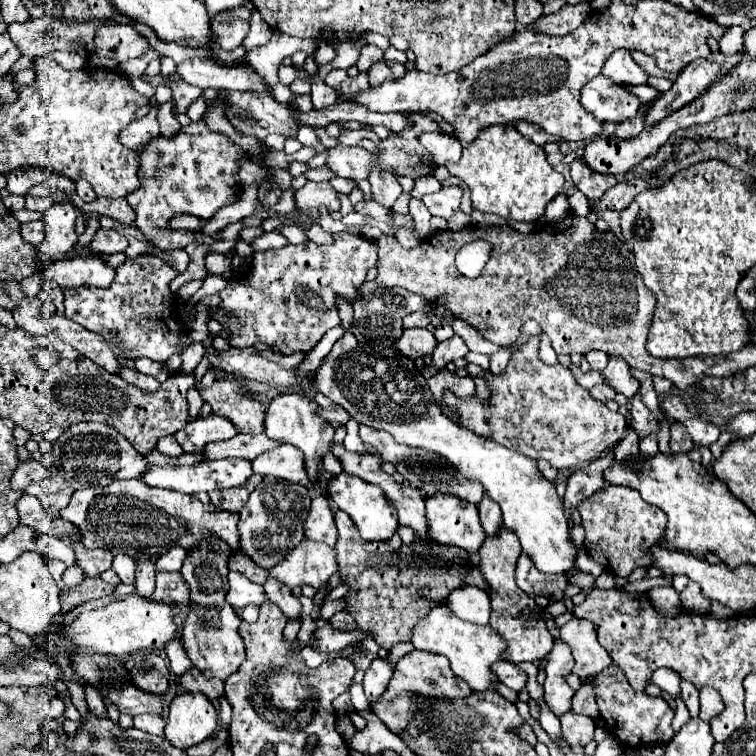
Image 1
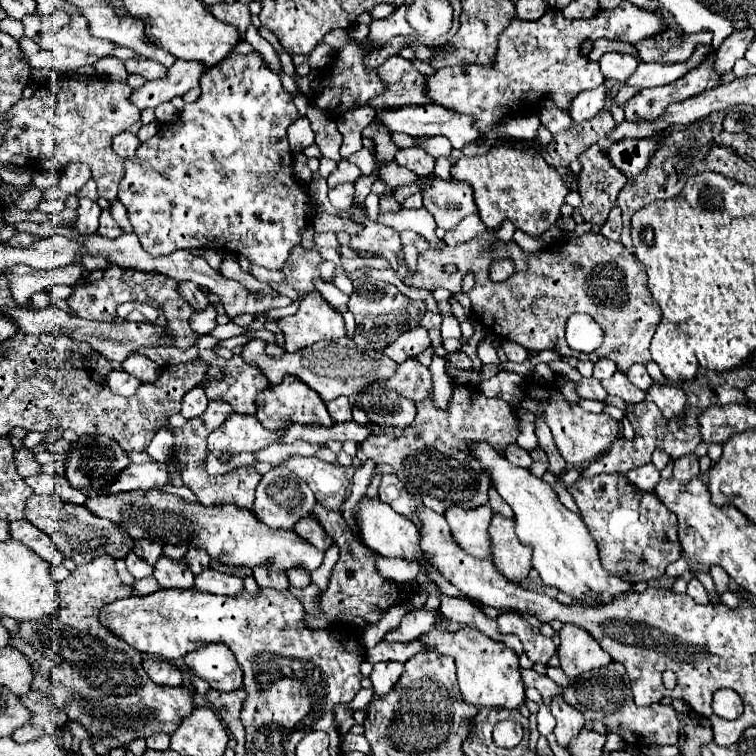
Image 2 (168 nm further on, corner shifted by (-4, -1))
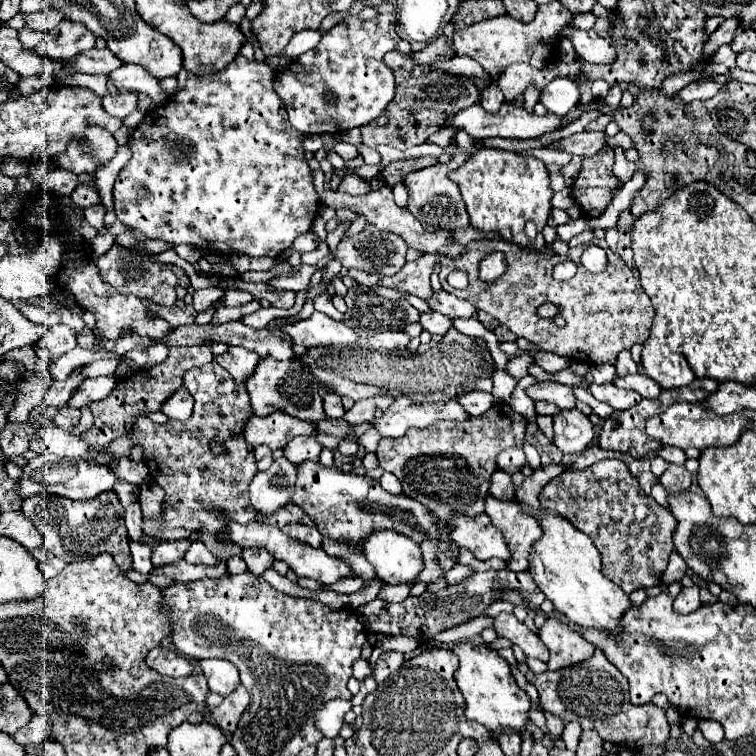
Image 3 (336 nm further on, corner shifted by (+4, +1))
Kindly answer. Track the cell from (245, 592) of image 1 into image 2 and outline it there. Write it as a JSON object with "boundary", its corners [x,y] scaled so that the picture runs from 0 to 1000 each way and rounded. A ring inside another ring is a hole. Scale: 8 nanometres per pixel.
{"boundary":[[[272,753],[265,761],[259,761],[257,774],[265,782],[275,782],[283,787],[302,787],[302,790],[315,790],[323,782],[323,766],[283,753]]]}

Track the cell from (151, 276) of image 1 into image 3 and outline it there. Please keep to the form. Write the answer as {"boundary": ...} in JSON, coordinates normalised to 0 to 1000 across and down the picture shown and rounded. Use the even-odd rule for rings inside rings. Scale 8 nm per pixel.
{"boundary":[[[151,321],[138,337],[132,337],[127,343],[127,351],[132,353],[132,364],[135,364],[135,372],[146,374],[148,380],[153,380],[159,388],[172,388],[172,390],[180,390],[185,396],[201,396],[212,403],[220,403],[220,406],[228,406],[233,403],[233,388],[230,388],[230,380],[233,377],[241,377],[246,380],[251,374],[249,364],[233,353],[233,351],[217,351],[217,348],[206,348],[204,343],[204,335],[201,332],[183,332],[177,327],[167,329],[161,327],[159,321]]]}

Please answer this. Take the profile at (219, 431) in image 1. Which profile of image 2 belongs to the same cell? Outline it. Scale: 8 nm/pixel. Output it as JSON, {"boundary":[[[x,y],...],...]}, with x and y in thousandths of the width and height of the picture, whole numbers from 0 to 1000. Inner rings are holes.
{"boundary":[[[307,546],[288,567],[275,575],[275,597],[286,604],[291,599],[336,599],[357,586],[365,586],[370,575],[373,570],[349,567],[336,549]]]}

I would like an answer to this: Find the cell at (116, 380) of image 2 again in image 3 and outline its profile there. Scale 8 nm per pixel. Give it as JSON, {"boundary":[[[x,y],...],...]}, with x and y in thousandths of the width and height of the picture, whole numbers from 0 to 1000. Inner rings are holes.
{"boundary":[[[124,499],[124,501],[114,501],[103,509],[101,520],[93,525],[90,536],[98,541],[108,541],[111,536],[119,536],[124,530],[140,528],[148,515],[151,515],[153,501],[151,499]]]}

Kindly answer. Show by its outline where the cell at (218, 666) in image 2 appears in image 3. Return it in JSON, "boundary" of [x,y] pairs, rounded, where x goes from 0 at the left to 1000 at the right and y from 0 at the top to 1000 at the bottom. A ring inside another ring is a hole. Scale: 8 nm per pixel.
{"boundary":[[[270,872],[265,874],[265,885],[275,898],[275,909],[283,917],[291,919],[304,919],[315,901],[315,888],[310,885],[310,880],[304,874],[296,872]]]}

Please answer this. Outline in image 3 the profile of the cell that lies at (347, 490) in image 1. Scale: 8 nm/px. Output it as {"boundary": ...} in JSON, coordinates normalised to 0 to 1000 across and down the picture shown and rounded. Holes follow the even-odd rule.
{"boundary":[[[492,705],[484,710],[481,731],[511,774],[548,774],[561,753],[556,721],[529,705]]]}

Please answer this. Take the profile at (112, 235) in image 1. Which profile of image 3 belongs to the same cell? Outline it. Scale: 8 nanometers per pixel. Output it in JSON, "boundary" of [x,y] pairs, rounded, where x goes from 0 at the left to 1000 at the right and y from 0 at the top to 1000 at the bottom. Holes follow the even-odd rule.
{"boundary":[[[135,269],[122,271],[122,274],[114,274],[114,276],[111,276],[111,284],[114,284],[114,292],[116,292],[122,300],[135,303],[135,290],[138,290],[138,284],[140,284],[140,274],[138,274]]]}

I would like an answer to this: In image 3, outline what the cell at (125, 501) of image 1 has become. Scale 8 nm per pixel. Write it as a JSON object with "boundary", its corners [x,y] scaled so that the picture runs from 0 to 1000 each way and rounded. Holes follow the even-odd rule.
{"boundary":[[[304,689],[302,692],[302,708],[320,726],[325,726],[325,724],[349,724],[365,739],[376,742],[394,763],[410,763],[410,766],[418,766],[418,769],[431,771],[431,774],[444,771],[455,763],[471,763],[471,758],[466,755],[466,750],[458,742],[450,742],[444,737],[431,734],[423,724],[410,724],[410,721],[402,721],[397,716],[386,716],[386,710],[378,710],[378,705],[373,705],[362,694],[349,694],[349,689],[333,689],[328,694],[317,694],[312,689]]]}

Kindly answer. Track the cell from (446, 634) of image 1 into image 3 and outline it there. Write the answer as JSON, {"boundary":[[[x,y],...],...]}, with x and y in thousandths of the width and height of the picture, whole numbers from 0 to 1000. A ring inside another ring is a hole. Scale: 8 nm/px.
{"boundary":[[[624,851],[603,853],[601,866],[608,872],[608,885],[603,888],[603,903],[616,927],[616,948],[632,954],[646,967],[677,964],[685,972],[696,972],[698,940],[704,935],[701,922],[683,906],[669,872],[664,872],[648,856],[632,856]]]}

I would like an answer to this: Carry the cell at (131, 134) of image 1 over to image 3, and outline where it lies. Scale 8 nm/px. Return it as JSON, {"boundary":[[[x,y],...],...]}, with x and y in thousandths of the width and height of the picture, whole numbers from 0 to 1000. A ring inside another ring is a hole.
{"boundary":[[[116,168],[114,176],[111,176],[111,181],[90,189],[87,200],[79,202],[79,205],[74,208],[74,213],[79,213],[79,218],[82,218],[85,224],[95,224],[98,229],[106,231],[106,229],[124,229],[130,221],[140,218],[151,205],[153,205],[153,187],[151,187],[148,176],[143,176],[143,173],[135,171],[135,168]]]}

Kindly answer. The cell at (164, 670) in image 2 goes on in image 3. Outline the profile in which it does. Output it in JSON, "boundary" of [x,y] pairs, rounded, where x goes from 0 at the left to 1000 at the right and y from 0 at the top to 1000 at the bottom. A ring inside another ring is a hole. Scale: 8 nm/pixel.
{"boundary":[[[212,853],[212,856],[201,858],[196,864],[193,874],[196,874],[196,880],[201,880],[201,885],[206,885],[217,893],[228,893],[228,896],[243,896],[257,888],[257,874],[251,874],[249,869],[243,869],[241,864],[228,858],[228,853]]]}

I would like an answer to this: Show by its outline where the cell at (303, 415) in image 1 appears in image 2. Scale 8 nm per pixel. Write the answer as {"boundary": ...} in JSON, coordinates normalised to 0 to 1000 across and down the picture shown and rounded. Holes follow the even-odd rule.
{"boundary":[[[376,501],[376,507],[349,517],[349,522],[344,522],[344,528],[341,528],[339,552],[347,560],[347,565],[354,570],[378,567],[381,560],[418,560],[426,565],[442,562],[442,557],[437,554],[437,549],[431,544],[429,530],[423,528],[423,522],[418,522],[418,517],[413,517],[405,507],[397,507],[394,501]]]}

